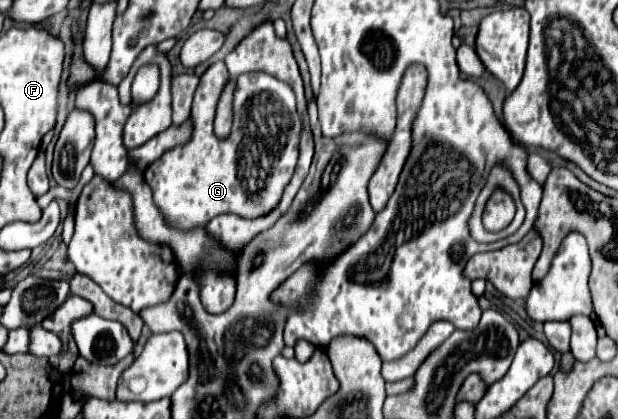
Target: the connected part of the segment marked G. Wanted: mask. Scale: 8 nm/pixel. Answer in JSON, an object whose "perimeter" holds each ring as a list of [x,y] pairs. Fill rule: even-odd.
{"perimeter":[[[216,61],[204,71],[192,103],[190,141],[168,149],[144,171],[144,179],[154,193],[154,203],[170,227],[190,231],[204,227],[222,213],[234,213],[244,219],[268,215],[280,203],[284,187],[296,171],[302,119],[296,111],[296,97],[290,85],[266,73],[246,73],[238,77],[234,99],[234,113],[238,113],[238,117],[234,119],[232,135],[220,141],[212,125],[216,103],[226,81],[228,71],[224,61]]]}

